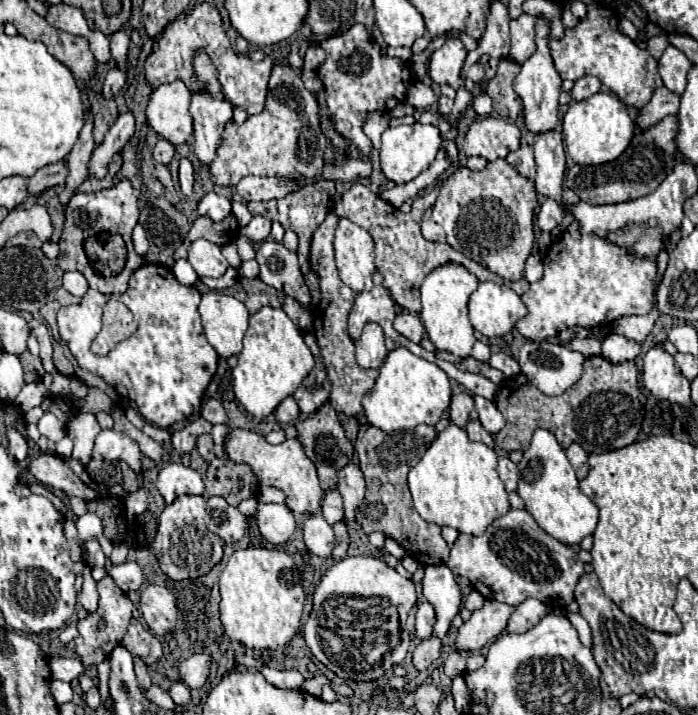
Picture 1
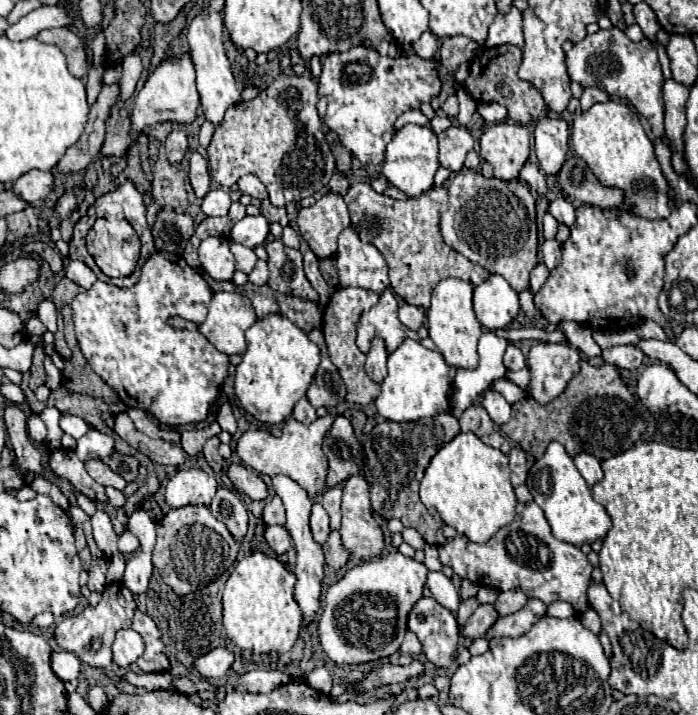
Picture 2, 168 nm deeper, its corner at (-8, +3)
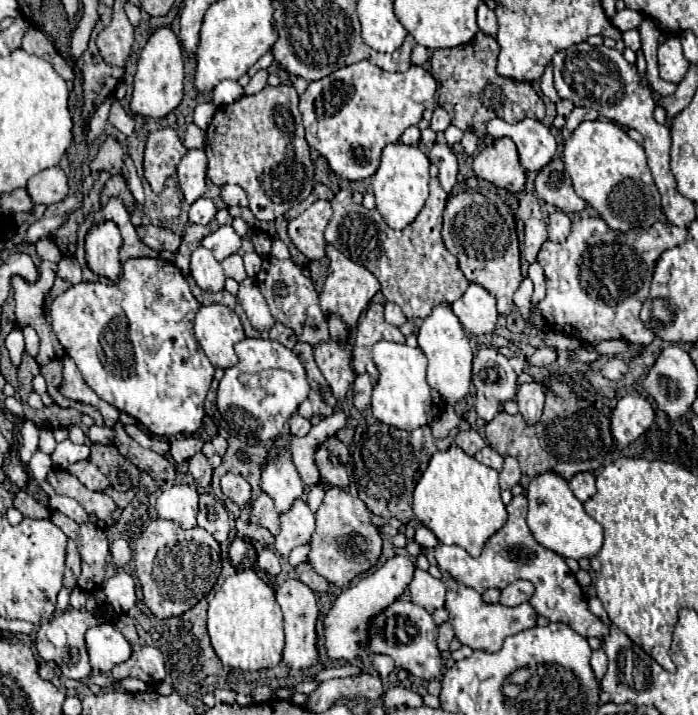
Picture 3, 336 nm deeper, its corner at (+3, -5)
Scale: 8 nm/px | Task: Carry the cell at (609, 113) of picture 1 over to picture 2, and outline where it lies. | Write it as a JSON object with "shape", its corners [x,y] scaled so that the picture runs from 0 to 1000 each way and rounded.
{"shape":[[[874,138],[848,147],[842,155],[825,155],[817,203],[822,214],[840,225],[860,259],[894,267],[894,292],[923,306],[954,306],[960,301],[957,253],[937,217],[937,203],[905,150]]]}

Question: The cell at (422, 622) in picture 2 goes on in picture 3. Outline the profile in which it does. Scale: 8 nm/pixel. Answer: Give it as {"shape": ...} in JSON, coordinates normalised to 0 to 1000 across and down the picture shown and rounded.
{"shape":[[[569,838],[560,849],[549,855],[543,863],[546,874],[537,871],[534,866],[534,899],[529,899],[529,913],[552,913],[566,922],[566,930],[586,938],[589,944],[600,950],[623,950],[632,944],[635,936],[635,922],[632,910],[626,905],[626,883],[629,877],[623,874],[620,863],[600,846],[583,841],[583,838]]]}

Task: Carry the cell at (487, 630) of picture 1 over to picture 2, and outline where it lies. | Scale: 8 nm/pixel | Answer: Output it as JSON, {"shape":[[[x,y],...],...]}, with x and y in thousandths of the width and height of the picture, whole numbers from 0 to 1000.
{"shape":[[[731,824],[731,827],[719,827],[708,846],[713,852],[713,860],[731,860],[731,857],[739,857],[745,849],[751,849],[754,841],[756,841],[756,835],[751,827]]]}

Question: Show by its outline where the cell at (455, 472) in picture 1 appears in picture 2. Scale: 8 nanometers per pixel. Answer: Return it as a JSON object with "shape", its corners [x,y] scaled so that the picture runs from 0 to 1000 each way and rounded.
{"shape":[[[656,606],[619,639],[602,676],[602,698],[616,720],[691,762],[736,726],[739,692],[731,678],[728,639],[693,622],[679,606]]]}

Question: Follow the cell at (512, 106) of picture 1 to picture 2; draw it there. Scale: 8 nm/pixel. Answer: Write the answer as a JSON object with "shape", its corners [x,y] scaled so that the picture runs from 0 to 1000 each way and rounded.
{"shape":[[[716,63],[716,66],[705,66],[705,69],[691,69],[685,85],[673,88],[673,105],[665,113],[665,124],[685,144],[722,147],[728,152],[731,166],[736,166],[748,175],[756,175],[762,166],[771,166],[774,161],[779,161],[782,144],[779,144],[774,127],[768,127],[768,122],[762,122],[762,116],[756,116],[739,105],[745,88],[748,88],[745,66]]]}

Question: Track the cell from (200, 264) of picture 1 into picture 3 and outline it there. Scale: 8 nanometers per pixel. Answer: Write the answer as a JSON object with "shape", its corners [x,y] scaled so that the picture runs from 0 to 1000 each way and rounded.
{"shape":[[[285,343],[274,357],[274,387],[294,407],[302,410],[319,407],[319,396],[322,396],[319,376],[314,365],[305,359],[305,354],[291,343]]]}

